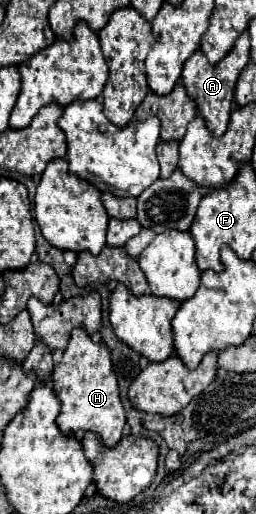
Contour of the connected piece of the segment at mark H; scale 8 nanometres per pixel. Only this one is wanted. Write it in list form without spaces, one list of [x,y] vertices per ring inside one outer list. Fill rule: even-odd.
[[[73,329],[63,359],[53,369],[53,391],[61,401],[57,423],[63,433],[75,433],[81,437],[85,431],[93,431],[103,439],[105,445],[119,443],[127,417],[119,397],[119,383],[113,369],[111,349],[103,341],[95,343],[93,337],[85,333],[85,329]]]

